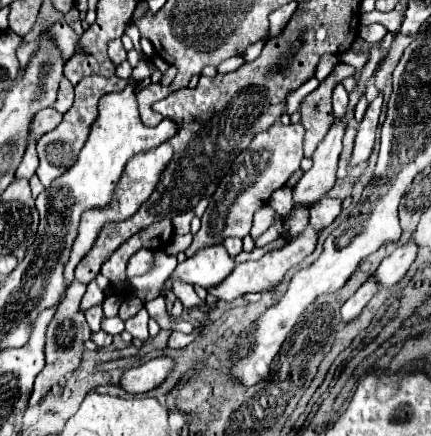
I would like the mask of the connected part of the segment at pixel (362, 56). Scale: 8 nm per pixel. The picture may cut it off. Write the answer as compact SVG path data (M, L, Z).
M346 51L344 55L340 55L340 61L342 63L348 63L356 69L356 73L362 73L362 65L366 65L368 61L368 53L356 53L356 51Z

